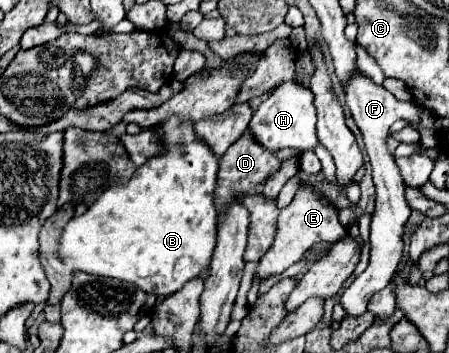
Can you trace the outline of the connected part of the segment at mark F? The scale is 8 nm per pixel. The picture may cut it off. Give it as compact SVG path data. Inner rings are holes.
M362 73L356 75L356 79L352 79L348 83L346 89L346 103L352 111L352 117L364 137L364 147L372 165L372 179L374 179L374 187L376 187L376 207L374 207L374 215L372 215L372 225L370 225L370 263L366 267L366 271L362 275L358 275L342 293L342 305L348 311L348 315L362 315L366 311L368 299L384 289L388 285L388 281L392 279L394 271L400 267L402 257L404 257L404 225L412 213L406 197L404 197L404 181L400 175L398 165L394 163L394 155L388 153L386 147L386 137L388 131L392 127L392 123L398 120L407 120L415 123L419 121L418 109L412 103L402 103L398 101L392 93L388 93L384 87L378 87L376 83L372 83L368 77L364 77Z

